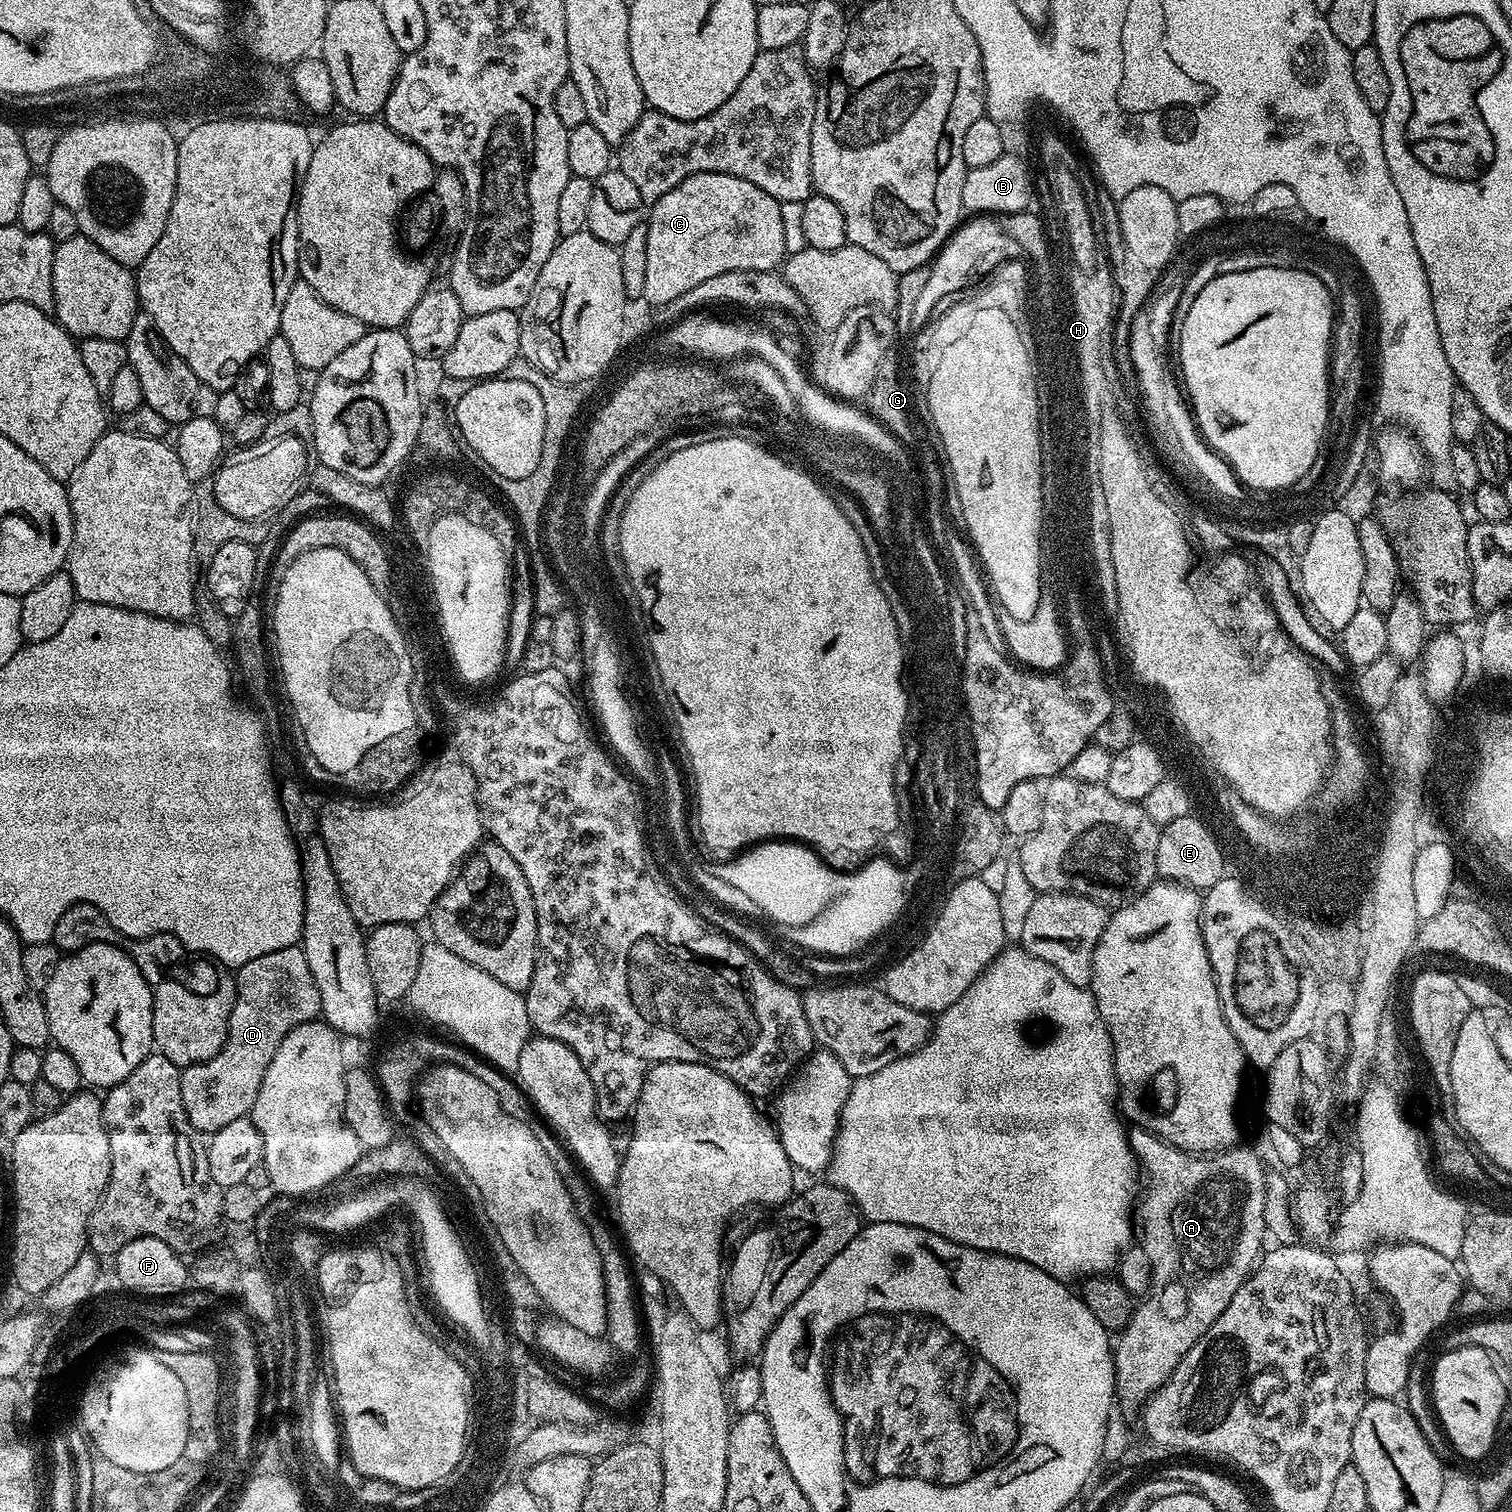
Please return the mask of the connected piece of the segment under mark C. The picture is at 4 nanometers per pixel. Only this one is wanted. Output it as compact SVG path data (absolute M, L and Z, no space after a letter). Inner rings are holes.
M703 172L688 176L674 190L662 194L651 205L646 216L646 248L650 248L650 258L646 258L646 286L643 303L659 306L666 302L674 302L686 290L694 290L698 282L706 282L706 278L715 278L718 274L726 274L730 270L766 270L771 272L781 267L785 259L784 231L782 230L782 214L780 201L766 190L758 190L754 182L746 182L742 178L734 178L730 174ZM662 248L664 252L658 254Z

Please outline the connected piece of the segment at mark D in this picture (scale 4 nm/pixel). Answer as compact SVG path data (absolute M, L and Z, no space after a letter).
M300 946L270 950L270 954L253 958L235 969L234 979L236 1001L230 1010L228 1033L222 1050L218 1050L218 1054L206 1062L180 1069L182 1106L186 1110L188 1124L197 1133L211 1134L222 1130L222 1126L227 1126L229 1122L234 1122L234 1118L248 1116L258 1098L258 1090L262 1090L262 1078L270 1066L270 1058L274 1058L274 1054L278 1054L278 1046L282 1046L282 1038L286 1038L294 1026L302 1026L321 1015L318 986L315 985L314 975L307 966L306 954Z

